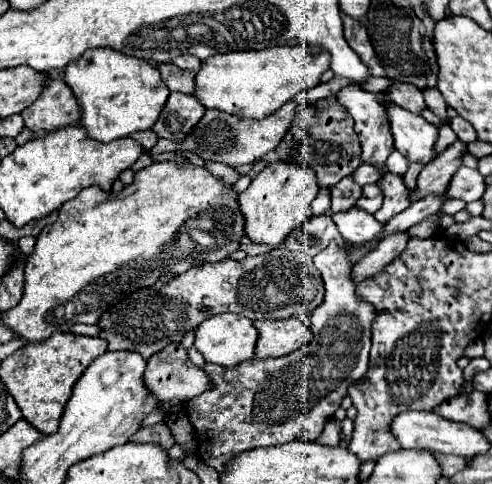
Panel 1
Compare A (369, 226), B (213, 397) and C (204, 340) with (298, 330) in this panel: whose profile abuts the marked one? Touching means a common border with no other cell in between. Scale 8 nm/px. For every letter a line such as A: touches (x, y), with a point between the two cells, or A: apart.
A: apart
B: touches (292, 352)
C: touches (257, 339)

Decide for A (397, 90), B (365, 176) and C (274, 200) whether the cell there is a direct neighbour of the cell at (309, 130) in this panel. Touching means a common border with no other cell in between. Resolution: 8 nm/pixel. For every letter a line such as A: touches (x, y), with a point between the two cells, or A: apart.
A: apart
B: touches (355, 170)
C: touches (303, 166)

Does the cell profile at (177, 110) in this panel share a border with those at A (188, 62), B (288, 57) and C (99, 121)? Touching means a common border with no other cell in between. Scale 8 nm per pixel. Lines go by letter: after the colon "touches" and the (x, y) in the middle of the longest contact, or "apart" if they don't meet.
A: apart
B: touches (199, 102)
C: touches (161, 111)

